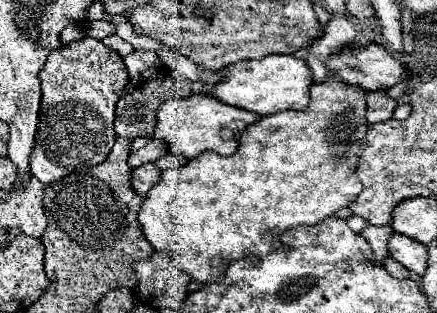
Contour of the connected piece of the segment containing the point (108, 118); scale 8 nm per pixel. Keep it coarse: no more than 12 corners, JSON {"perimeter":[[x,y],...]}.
{"perimeter":[[52,51],[30,171],[42,185],[106,161],[122,57]]}

